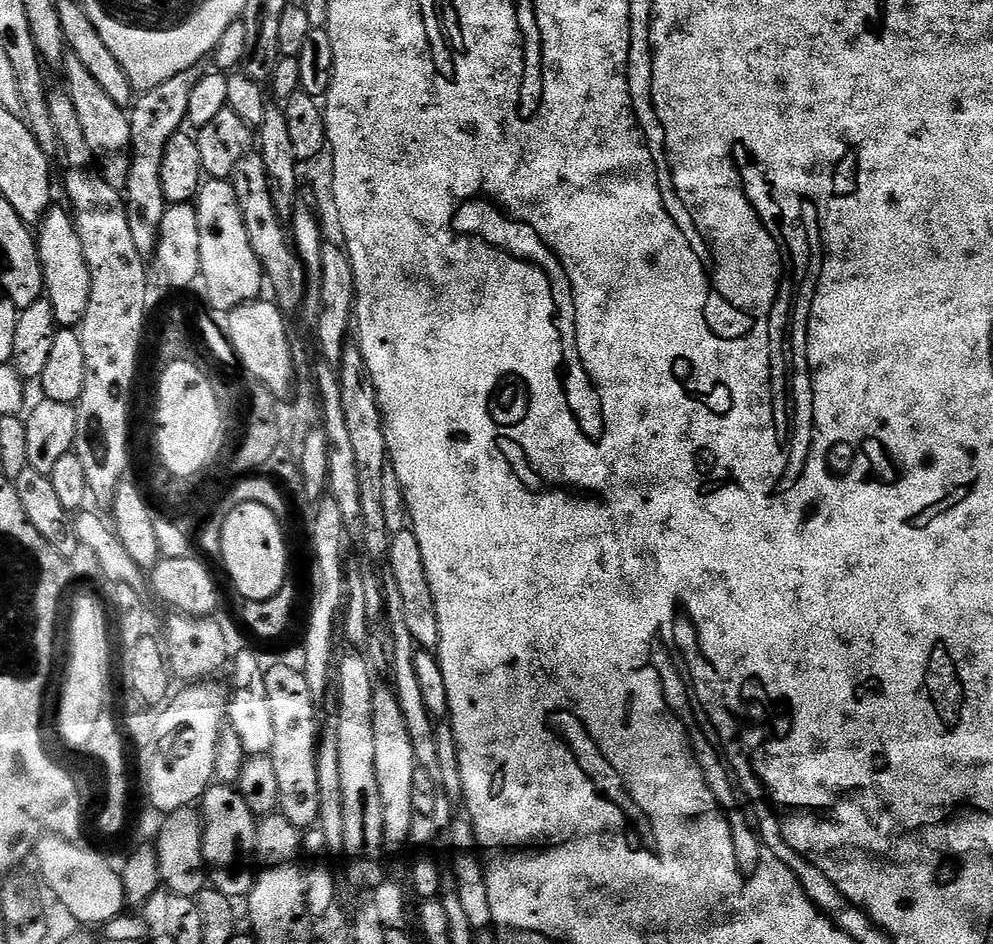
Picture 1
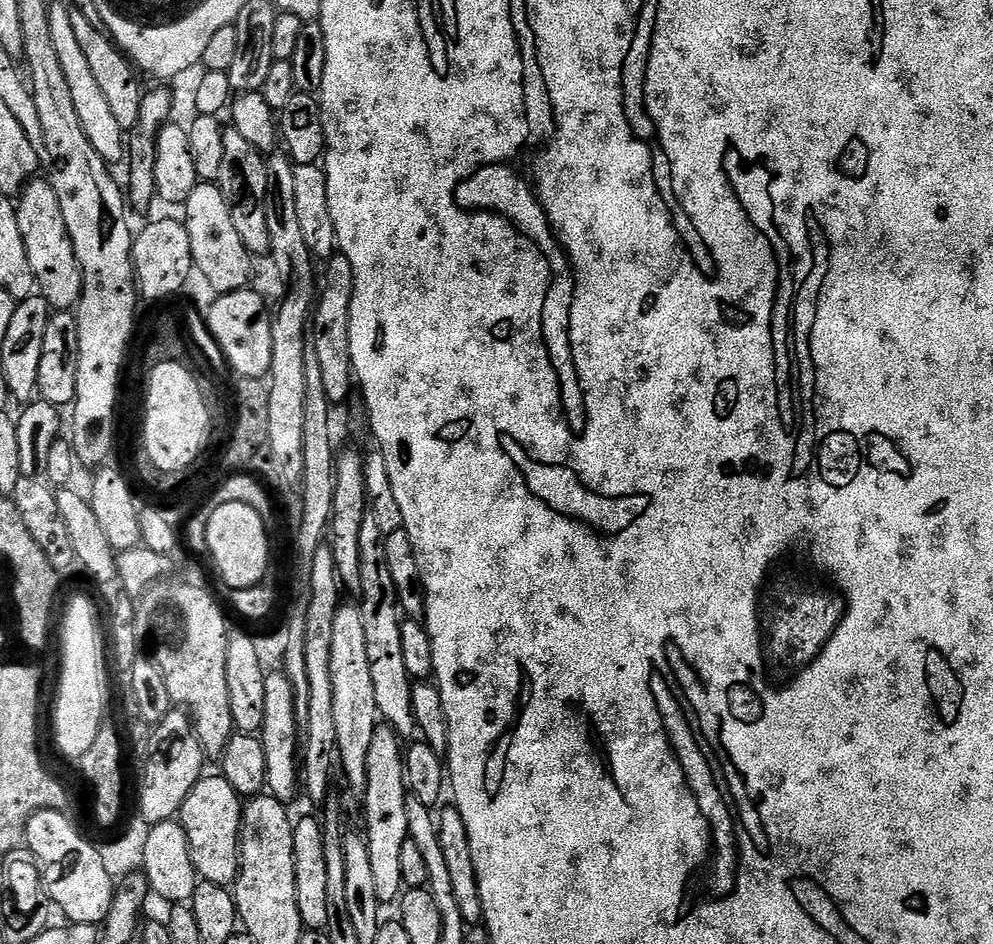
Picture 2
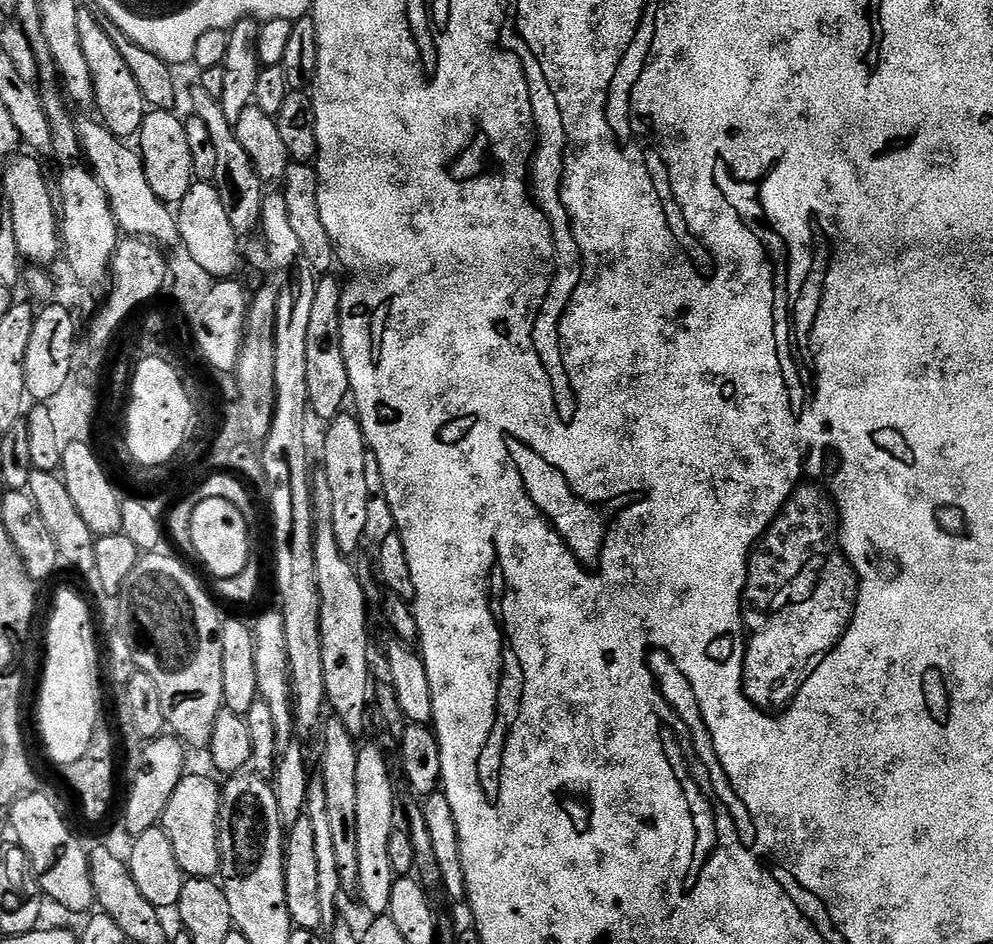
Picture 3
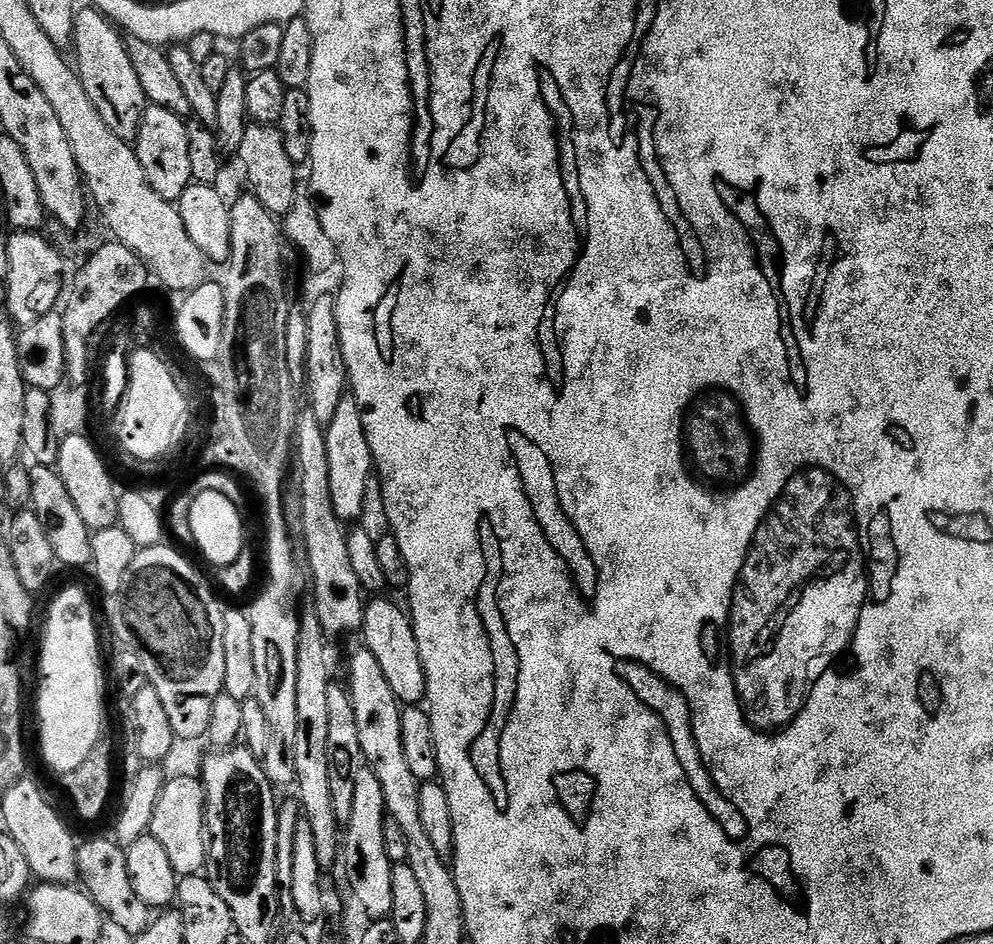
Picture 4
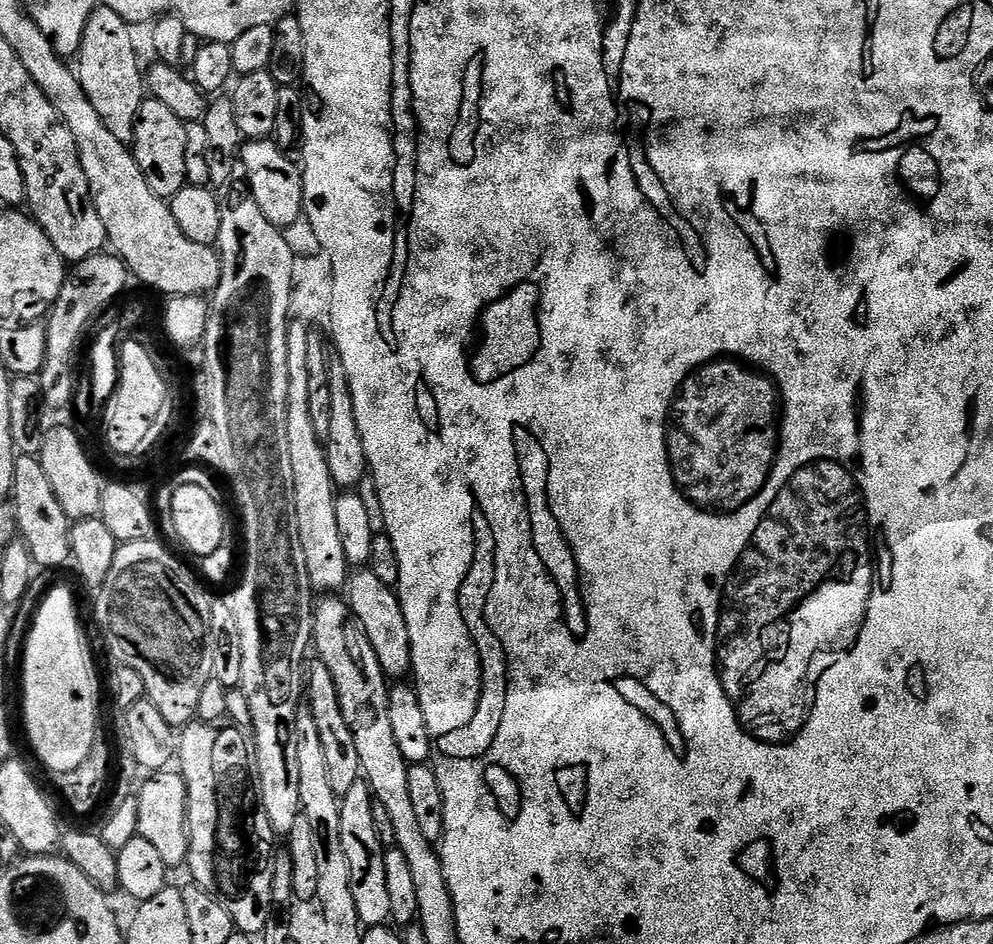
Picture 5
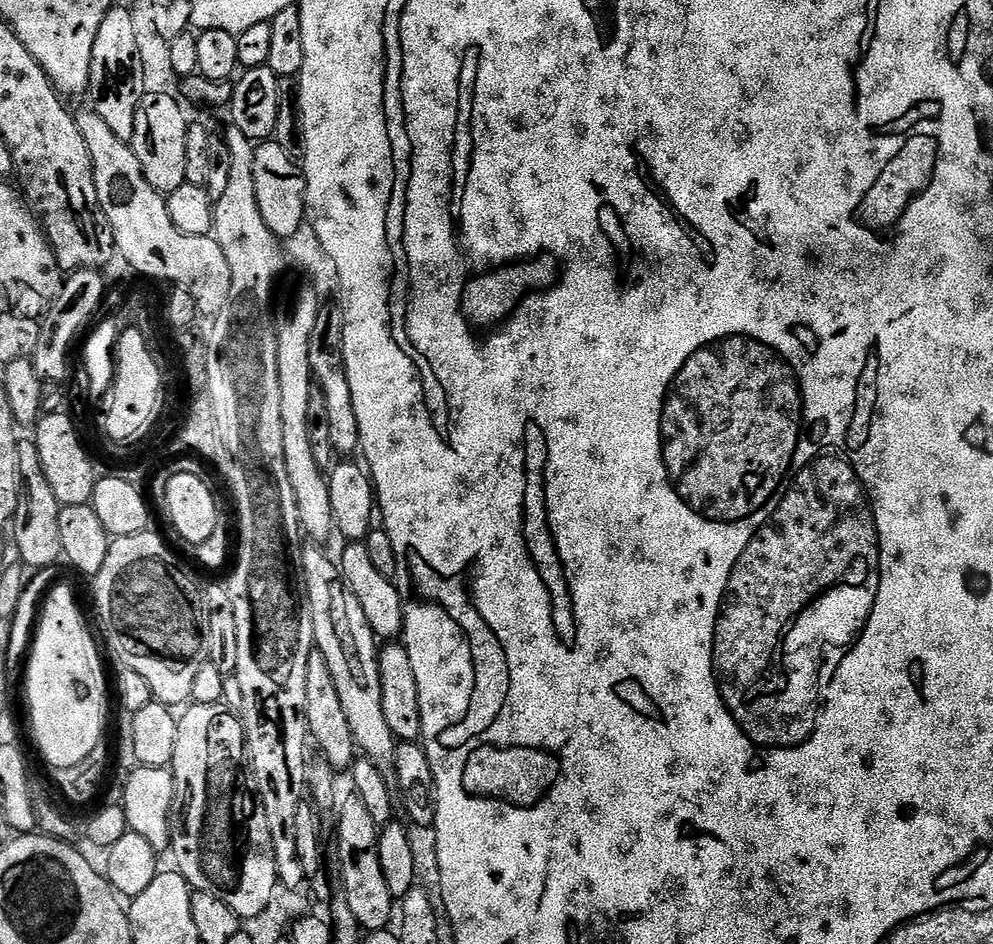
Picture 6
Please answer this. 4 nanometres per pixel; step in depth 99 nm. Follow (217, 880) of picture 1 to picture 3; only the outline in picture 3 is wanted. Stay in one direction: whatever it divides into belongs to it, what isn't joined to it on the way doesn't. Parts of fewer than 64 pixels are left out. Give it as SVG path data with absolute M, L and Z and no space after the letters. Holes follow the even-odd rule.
M185 775L183 782L170 796L162 817L162 827L170 838L170 846L174 846L174 856L178 858L178 866L182 866L185 877L212 878L220 871L220 801L222 788L208 776Z

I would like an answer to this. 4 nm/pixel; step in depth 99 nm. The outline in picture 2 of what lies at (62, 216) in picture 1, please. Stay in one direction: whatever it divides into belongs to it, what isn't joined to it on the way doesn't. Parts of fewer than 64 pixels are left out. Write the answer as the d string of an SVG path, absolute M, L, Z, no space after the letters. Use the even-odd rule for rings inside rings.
M33 178L24 185L16 204L18 230L22 230L22 242L26 246L26 258L30 258L30 270L36 279L39 295L52 310L72 310L80 302L84 289L84 275L74 250L74 242L66 230L66 218L62 218L62 206L58 206L58 194L54 194L51 179Z

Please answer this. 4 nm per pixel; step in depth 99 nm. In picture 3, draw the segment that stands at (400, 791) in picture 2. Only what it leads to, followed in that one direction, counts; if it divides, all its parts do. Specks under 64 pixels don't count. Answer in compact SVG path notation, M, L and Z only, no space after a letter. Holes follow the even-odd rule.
M376 744L363 745L358 754L358 872L360 887L358 899L373 918L383 916L390 906L390 890L398 879L390 866L390 834L398 827L396 820L396 784L392 781L392 768L384 752Z

